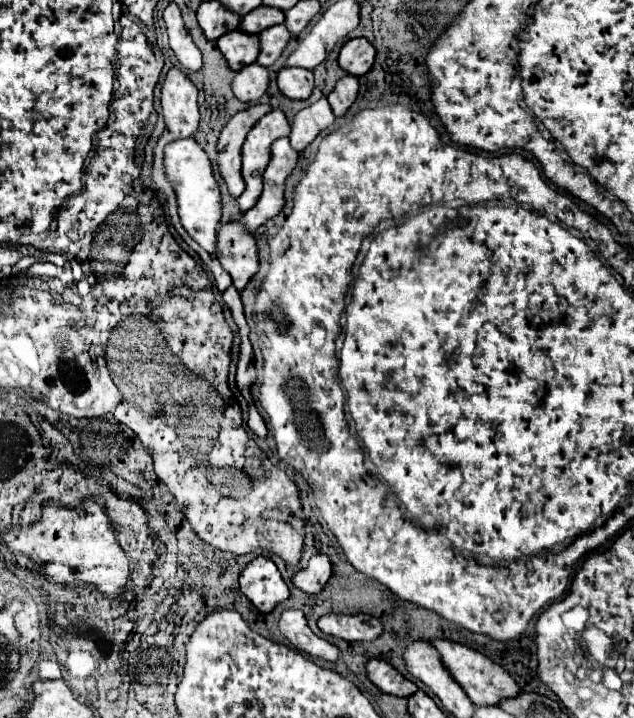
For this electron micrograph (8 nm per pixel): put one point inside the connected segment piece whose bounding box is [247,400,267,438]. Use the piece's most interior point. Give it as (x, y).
(256, 423)

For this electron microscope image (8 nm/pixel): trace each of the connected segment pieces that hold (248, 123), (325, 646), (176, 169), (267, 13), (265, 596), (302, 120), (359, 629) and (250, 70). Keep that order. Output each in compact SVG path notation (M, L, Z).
M255 104L247 110L237 112L227 126L223 128L219 136L219 168L221 176L225 178L229 192L233 198L239 198L245 190L245 182L241 178L241 148L249 134L249 130L257 124L261 116L265 116L271 110L269 104Z
M285 610L279 618L279 630L299 652L329 662L335 662L339 658L339 648L313 634L301 610Z
M195 138L169 142L165 146L165 172L177 192L179 216L181 216L183 228L201 248L205 248L209 254L217 254L217 226L221 220L221 192L219 192L217 180L213 178L213 168L211 168L209 156L195 142Z
M259 6L257 10L251 10L247 16L241 18L239 30L247 34L259 34L269 26L283 24L283 20L285 20L285 12L271 8L271 6Z
M257 556L239 578L241 592L253 602L261 614L269 614L277 604L289 598L289 588L283 582L277 566L271 558Z
M321 98L319 102L311 104L309 108L303 108L301 112L297 112L295 120L293 120L293 130L291 130L291 146L297 152L303 152L321 130L329 128L331 124L335 124L335 114L331 112L331 106L327 102L327 98Z
M325 614L319 618L321 632L349 642L371 642L383 634L383 624L369 614Z
M249 64L235 74L233 92L241 102L257 102L269 86L269 72L261 64Z

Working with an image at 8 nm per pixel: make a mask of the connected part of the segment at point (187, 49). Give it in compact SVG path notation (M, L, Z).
M171 2L163 10L163 20L167 24L167 34L169 34L169 46L173 48L177 60L187 68L187 70L199 70L201 68L201 50L195 46L191 40L183 18L181 10L175 2Z

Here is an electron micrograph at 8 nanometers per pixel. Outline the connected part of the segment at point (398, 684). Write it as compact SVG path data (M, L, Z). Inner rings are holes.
M371 658L367 662L367 676L385 694L409 698L411 694L417 692L417 686L411 680L403 678L389 662L379 658Z

